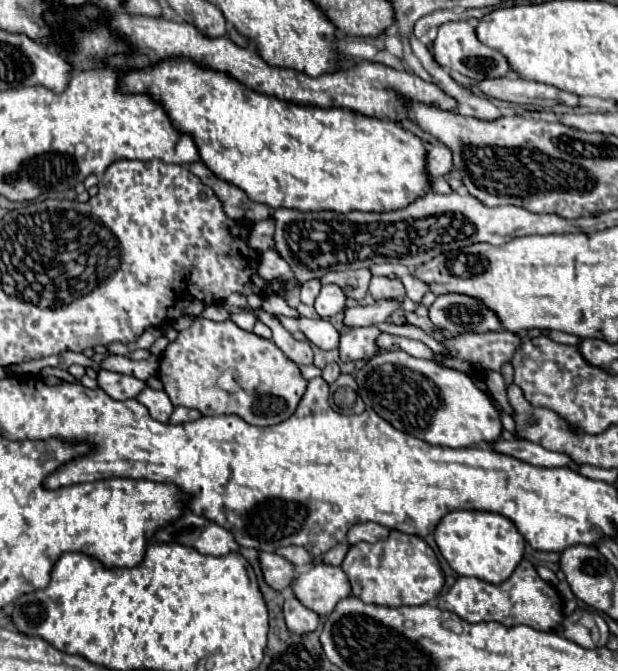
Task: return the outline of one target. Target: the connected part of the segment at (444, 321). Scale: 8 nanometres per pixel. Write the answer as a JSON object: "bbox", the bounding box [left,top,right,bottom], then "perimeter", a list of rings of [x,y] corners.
{"bbox":[430,293,502,335],"perimeter":[[[462,293],[438,295],[438,299],[430,305],[430,321],[452,335],[502,329],[502,323],[492,309],[488,309],[480,299]]]}

